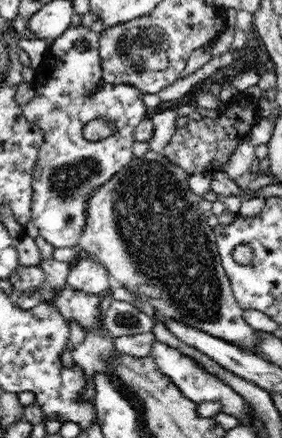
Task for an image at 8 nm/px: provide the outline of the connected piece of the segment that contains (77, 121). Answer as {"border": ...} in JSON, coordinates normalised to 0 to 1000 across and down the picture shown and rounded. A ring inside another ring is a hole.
{"border":[[[301,48],[294,57],[248,57],[188,98],[167,107],[167,128],[131,164],[117,187],[128,221],[78,244],[82,265],[131,285],[160,306],[160,326],[135,340],[135,361],[121,377],[113,425],[110,500],[135,523],[138,539],[156,541],[188,564],[259,564],[277,557],[280,539],[305,521],[305,486],[337,434],[379,418],[415,393],[443,384],[475,361],[472,329],[482,288],[518,274],[521,244],[507,235],[504,210],[443,192],[379,192],[365,185],[365,153],[355,135],[351,78]],[[365,272],[401,276],[411,299],[365,322],[323,324],[294,315],[294,290],[330,276]]]}

